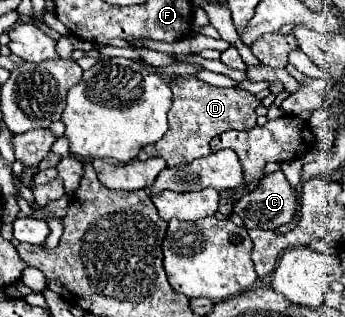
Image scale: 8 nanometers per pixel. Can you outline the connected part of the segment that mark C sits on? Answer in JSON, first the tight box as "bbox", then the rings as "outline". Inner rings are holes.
{"bbox":[234,170,296,230],"outline":[[[282,170],[266,174],[258,188],[246,194],[234,206],[234,214],[238,214],[244,220],[246,228],[262,230],[276,230],[278,226],[292,222],[296,210],[296,190],[288,184]]]}

